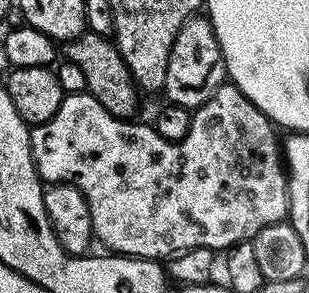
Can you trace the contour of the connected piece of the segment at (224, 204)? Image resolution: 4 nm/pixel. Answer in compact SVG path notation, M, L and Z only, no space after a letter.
M222 84L214 92L213 97L209 98L196 110L192 111L193 119L191 128L187 136L183 136L181 142L168 142L163 140L163 136L157 134L152 125L140 126L137 120L126 120L111 116L99 100L88 92L80 94L66 94L63 104L59 104L59 112L51 116L43 124L32 127L29 132L29 147L33 153L33 163L37 169L37 175L40 176L42 183L52 184L55 182L70 182L87 200L87 208L91 208L91 224L93 232L98 243L102 242L106 246L106 251L112 252L117 256L127 258L148 258L150 260L168 260L174 254L180 254L183 250L191 248L211 248L214 252L228 251L230 246L235 246L239 242L247 242L253 239L267 224L283 222L289 216L289 179L287 177L286 167L283 165L283 146L277 142L278 131L274 123L270 122L269 117L263 113L238 86L232 84Z

